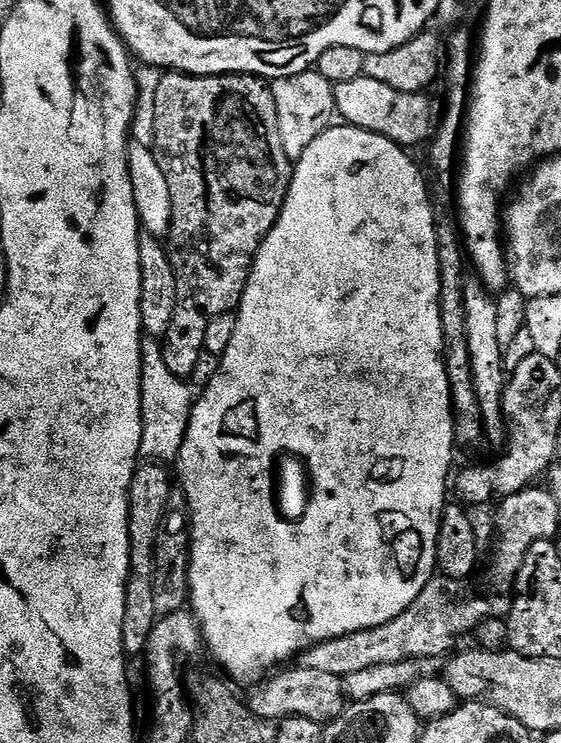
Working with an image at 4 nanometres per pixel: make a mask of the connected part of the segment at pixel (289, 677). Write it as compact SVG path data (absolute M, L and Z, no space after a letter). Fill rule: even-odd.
M301 666L301 668L296 668L290 672L283 672L281 671L278 674L281 674L281 676L276 677L274 680L269 679L265 681L260 686L262 688L253 694L252 700L250 699L250 707L259 719L269 722L281 722L289 716L305 716L305 718L312 719L313 722L324 726L329 723L327 720L331 716L338 716L334 718L340 718L340 715L344 712L344 698L346 700L345 681L341 677L334 674L326 674L322 670L314 670L307 666Z

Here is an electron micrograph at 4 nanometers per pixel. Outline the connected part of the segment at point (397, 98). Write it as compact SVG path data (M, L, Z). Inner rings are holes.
M365 74L343 81L338 95L339 115L345 116L349 125L376 132L405 149L412 150L415 144L427 145L437 131L438 120L432 117L432 104L427 95L419 92L403 92Z

